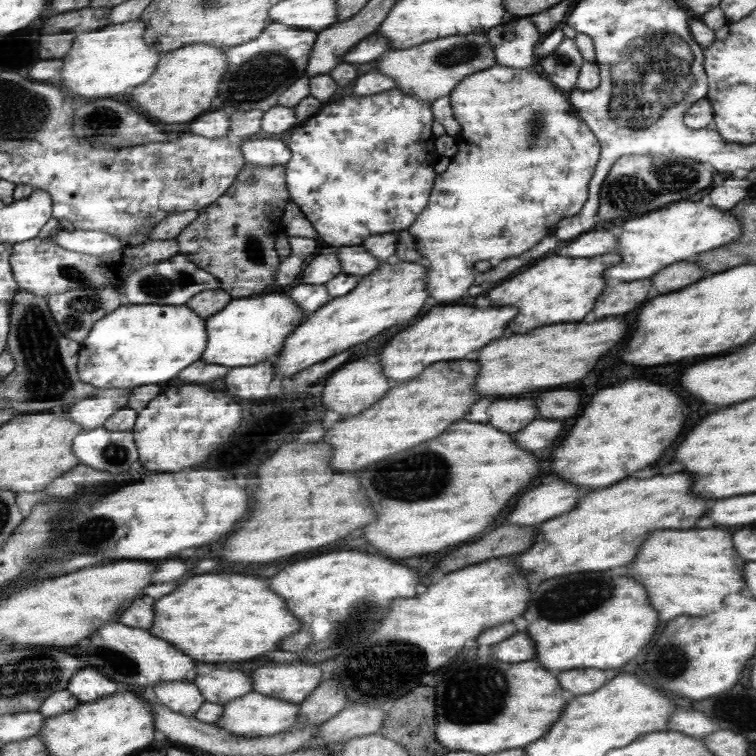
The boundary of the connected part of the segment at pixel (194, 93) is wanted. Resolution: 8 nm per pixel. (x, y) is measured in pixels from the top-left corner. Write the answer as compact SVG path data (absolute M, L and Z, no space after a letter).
M194 44L194 46L188 46L188 48L180 48L176 52L167 52L160 55L160 68L156 68L152 80L148 80L148 84L140 84L140 88L134 88L132 90L132 104L142 112L146 114L150 120L156 120L156 122L164 122L164 124L182 124L182 122L190 122L194 120L196 116L204 114L212 100L216 98L218 94L218 84L220 80L223 80L222 74L227 74L227 62L228 56L222 52L226 50L224 46L204 46L204 44Z

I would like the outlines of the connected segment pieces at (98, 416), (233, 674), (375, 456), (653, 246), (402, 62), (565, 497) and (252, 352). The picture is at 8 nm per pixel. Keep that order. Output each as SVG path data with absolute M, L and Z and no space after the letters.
M96 388L96 396L80 400L66 408L68 418L80 424L83 430L100 428L116 410L126 407L130 389L132 388Z
M217 665L210 674L198 675L194 684L209 703L222 705L255 690L250 674L222 665Z
M470 360L432 364L432 368L426 368L418 380L408 380L394 386L392 392L388 392L380 404L368 408L368 412L342 418L324 434L324 442L328 446L332 444L332 470L354 472L372 462L408 450L424 440L440 436L452 422L462 420L478 398L478 394L472 392L476 372L478 364Z
M680 202L662 208L660 212L650 212L648 216L640 216L622 224L620 234L620 264L608 268L608 278L616 278L622 282L650 278L658 270L668 264L680 260L694 260L696 254L714 250L724 246L740 236L740 222L714 206L706 206L702 202Z
M485 34L452 35L428 41L404 50L392 50L381 58L378 71L396 81L396 88L408 96L420 100L434 101L449 96L458 84L478 71L484 71L497 64L495 48Z
M564 480L542 484L516 498L516 502L512 504L512 508L504 518L504 524L518 524L518 526L542 524L548 518L572 510L578 498L580 498L580 490Z
M264 294L258 298L238 298L214 315L205 318L208 338L207 350L203 352L204 362L220 364L230 368L254 366L267 360L266 354L282 351L282 342L304 322L307 313L290 296Z

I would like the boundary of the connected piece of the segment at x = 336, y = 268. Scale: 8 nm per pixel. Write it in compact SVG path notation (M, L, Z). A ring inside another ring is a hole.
M325 245L320 248L320 254L310 261L307 268L304 268L301 282L304 284L326 284L328 281L340 274L340 264L338 264L338 256L336 256L336 248Z

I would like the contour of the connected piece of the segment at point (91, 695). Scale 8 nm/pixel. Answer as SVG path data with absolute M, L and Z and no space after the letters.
M92 666L78 670L66 686L66 690L71 692L72 696L78 697L80 703L96 702L96 700L108 698L120 688L121 684L112 680L111 677L104 676L98 668Z

